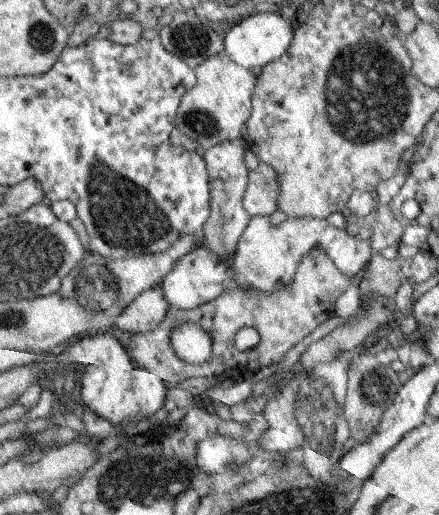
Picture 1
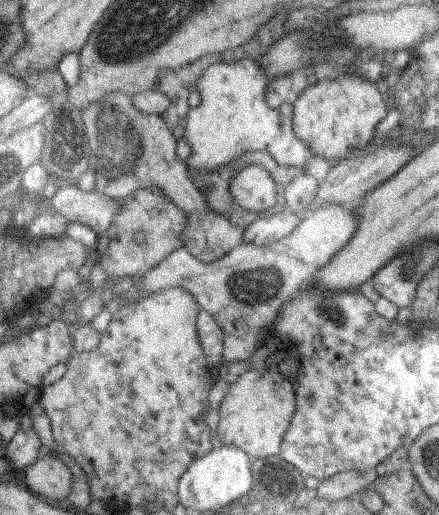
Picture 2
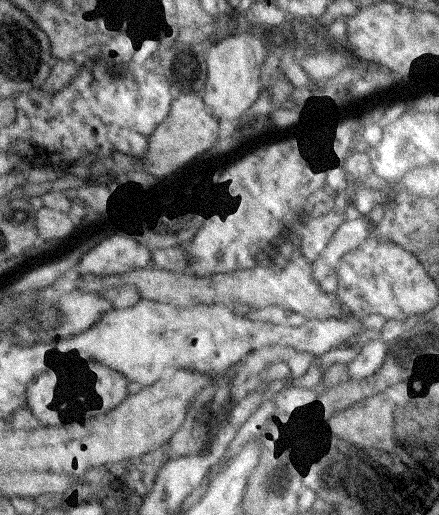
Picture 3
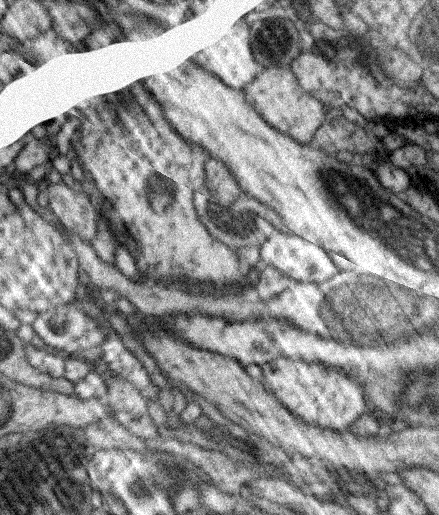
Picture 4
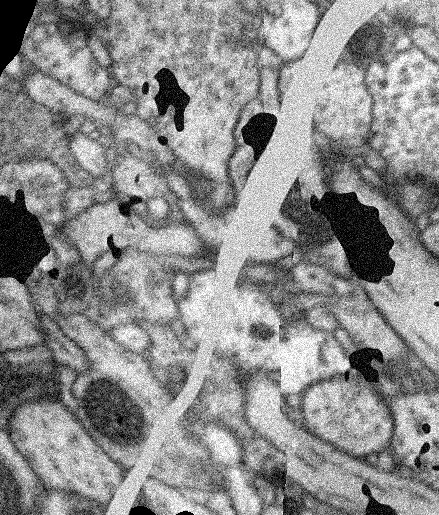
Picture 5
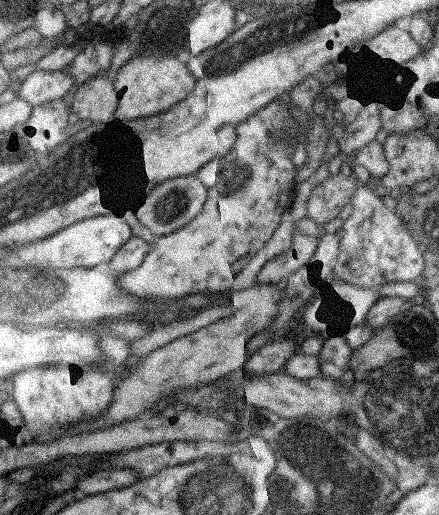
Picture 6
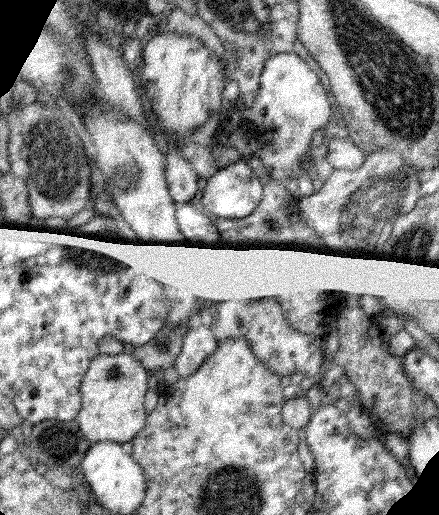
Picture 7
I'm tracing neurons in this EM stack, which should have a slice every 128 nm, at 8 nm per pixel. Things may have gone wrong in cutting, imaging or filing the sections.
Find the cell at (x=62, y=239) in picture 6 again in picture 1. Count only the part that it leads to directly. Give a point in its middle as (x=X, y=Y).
(x=266, y=257)

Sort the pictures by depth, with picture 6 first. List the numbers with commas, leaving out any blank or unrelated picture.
6, 4, 3, 5, 2, 7, 1

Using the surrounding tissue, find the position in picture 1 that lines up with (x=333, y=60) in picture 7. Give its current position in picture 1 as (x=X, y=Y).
(x=233, y=499)

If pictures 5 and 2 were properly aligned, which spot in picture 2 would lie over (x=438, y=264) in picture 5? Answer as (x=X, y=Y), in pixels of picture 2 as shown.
(x=402, y=265)

